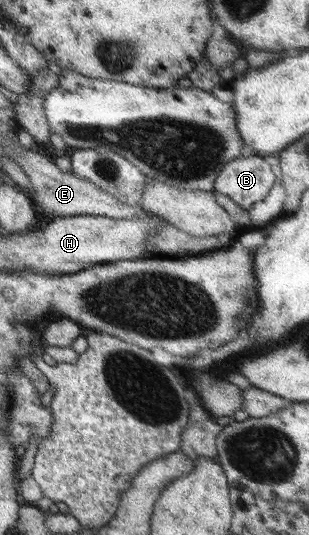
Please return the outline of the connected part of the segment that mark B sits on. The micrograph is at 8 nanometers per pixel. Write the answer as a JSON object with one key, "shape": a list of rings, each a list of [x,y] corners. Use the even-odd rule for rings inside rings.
{"shape":[[[247,153],[225,164],[213,191],[226,195],[248,211],[270,193],[275,183],[271,165],[255,154]]]}

